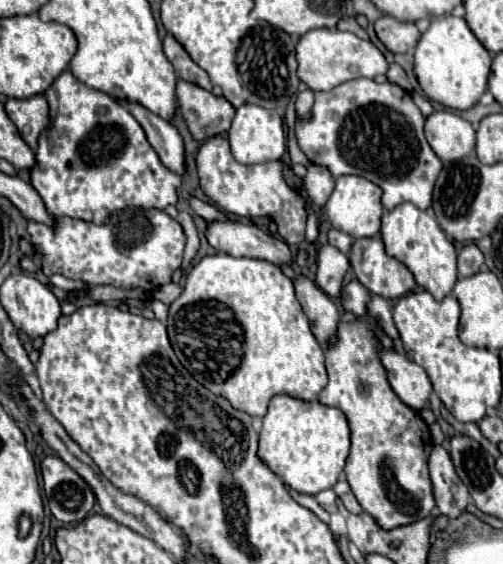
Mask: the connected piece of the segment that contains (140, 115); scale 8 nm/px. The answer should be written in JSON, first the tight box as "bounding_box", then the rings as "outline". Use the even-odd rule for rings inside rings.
{"bounding_box":[119,100,187,176],"outline":[[[119,100],[119,102],[123,106],[127,106],[129,112],[135,116],[135,120],[143,126],[149,144],[153,146],[157,156],[161,154],[161,162],[165,164],[165,168],[179,174],[179,176],[187,174],[185,144],[183,144],[181,134],[177,132],[177,128],[139,104],[131,104],[125,100]]]}

